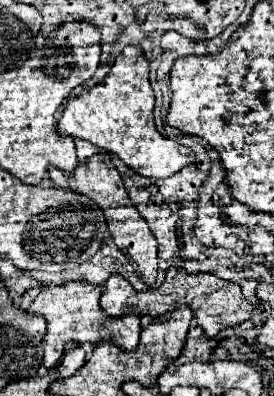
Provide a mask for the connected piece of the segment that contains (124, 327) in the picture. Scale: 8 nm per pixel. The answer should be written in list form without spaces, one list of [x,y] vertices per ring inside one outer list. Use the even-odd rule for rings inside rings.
[[[68,281],[56,287],[42,287],[40,291],[26,291],[22,299],[22,309],[30,313],[44,315],[48,321],[48,331],[44,335],[44,367],[52,369],[58,359],[62,357],[66,341],[76,343],[100,343],[110,341],[126,351],[134,351],[140,339],[140,317],[136,315],[122,315],[110,317],[98,305],[100,287],[88,281]]]

